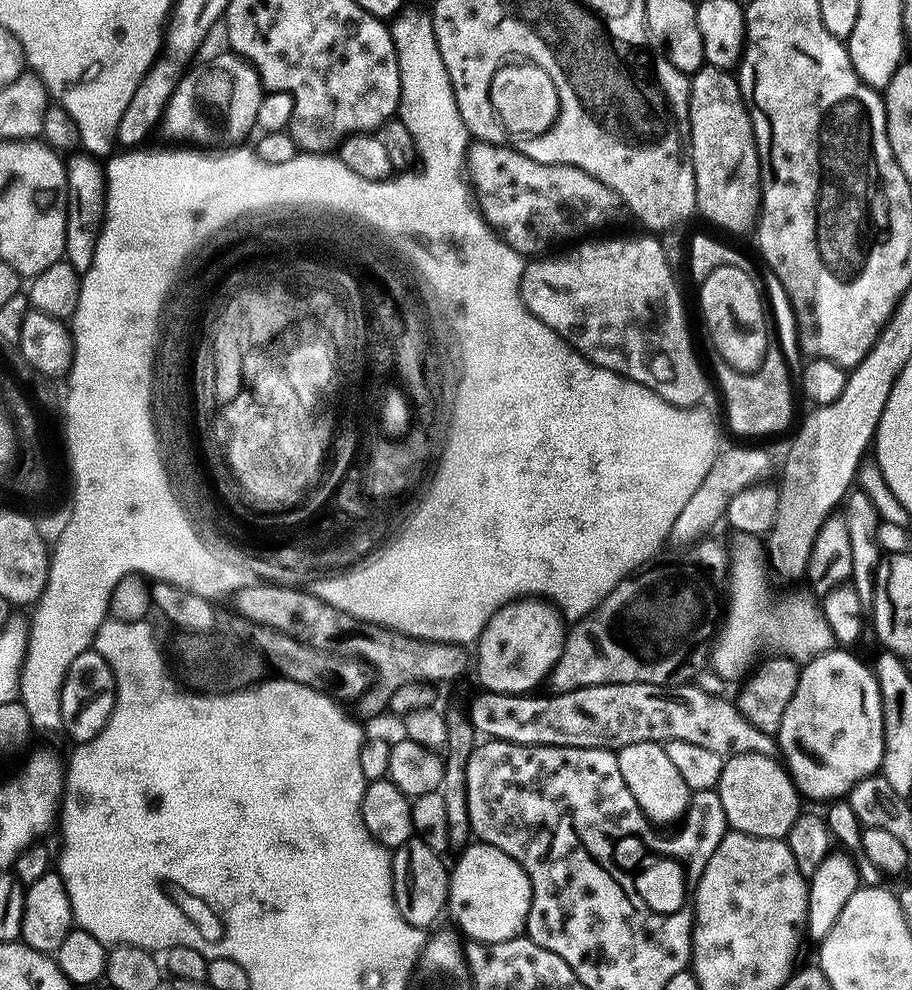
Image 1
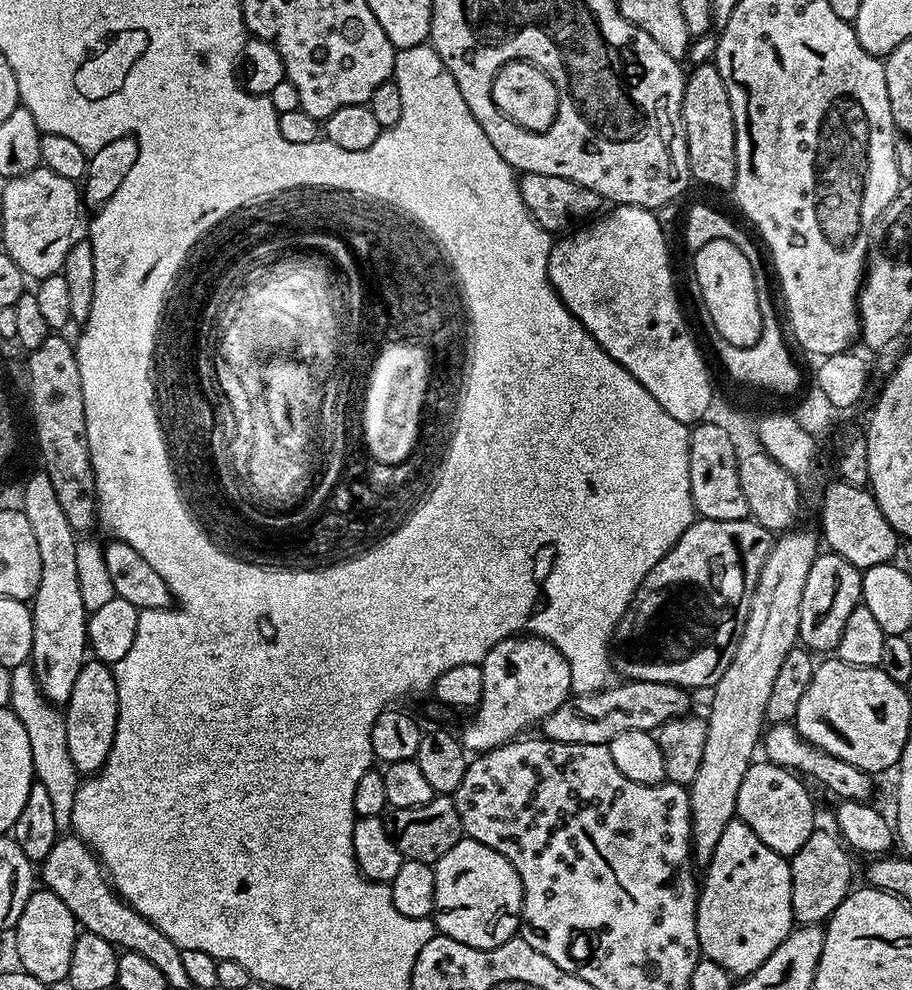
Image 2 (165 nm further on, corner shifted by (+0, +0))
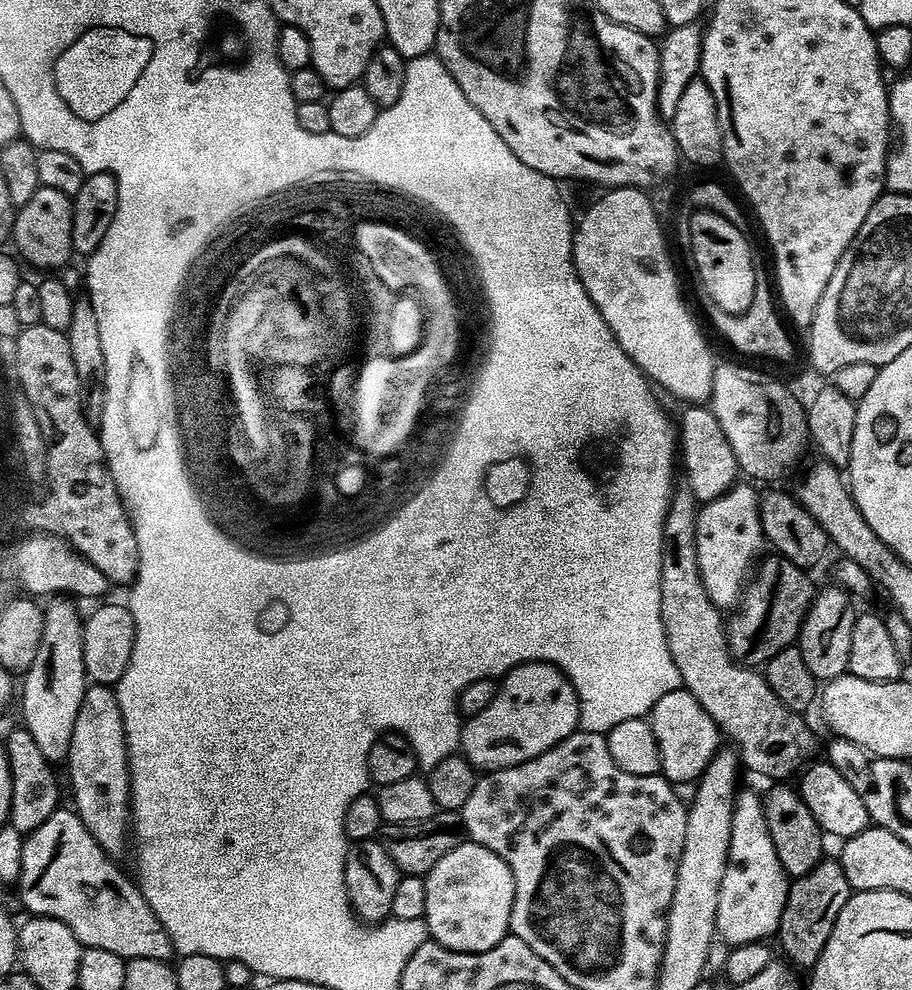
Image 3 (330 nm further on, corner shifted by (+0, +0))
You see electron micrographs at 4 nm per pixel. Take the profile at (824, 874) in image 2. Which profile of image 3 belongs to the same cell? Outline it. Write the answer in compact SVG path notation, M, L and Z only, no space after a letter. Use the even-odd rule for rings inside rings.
M822 858L814 866L814 870L795 877L788 885L788 897L782 910L778 941L780 940L784 947L783 955L800 970L811 969L816 963L820 952L826 946L826 938L830 938L830 930L842 906L846 906L854 891L846 882L846 874L839 859L828 859Z

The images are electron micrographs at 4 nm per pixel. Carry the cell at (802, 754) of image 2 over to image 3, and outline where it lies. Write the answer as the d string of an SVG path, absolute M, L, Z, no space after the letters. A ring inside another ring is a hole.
M686 486L673 491L672 501L668 504L666 518L662 526L662 570L660 571L660 613L662 626L666 634L666 646L670 650L670 658L674 658L674 666L678 666L680 683L710 714L717 728L725 737L733 740L741 765L760 776L769 776L772 782L784 782L788 775L799 769L809 759L816 740L808 729L805 717L798 712L791 712L770 690L763 675L755 667L745 666L739 660L733 660L728 648L726 620L721 609L706 594L706 586L698 570L698 550L696 549L696 513L698 501L696 495Z

